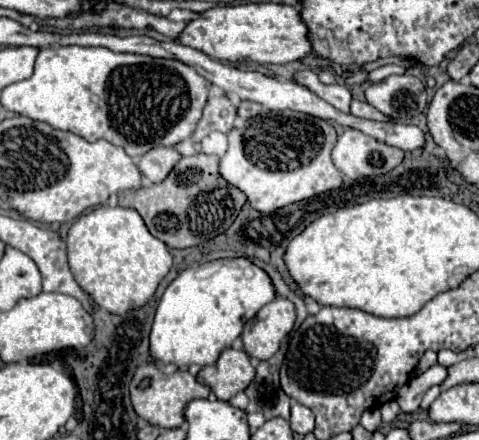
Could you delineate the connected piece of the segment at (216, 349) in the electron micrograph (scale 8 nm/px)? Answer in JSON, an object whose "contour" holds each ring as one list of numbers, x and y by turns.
{"contour":[[226,258,226,260,214,260,196,266,186,268,180,272,170,286,164,290,160,304,156,308,156,316,152,322,150,332,150,356,162,364,174,364,178,368,198,364,198,366,210,366,218,360,220,352,228,348,240,334,244,324,268,302,276,298,276,292,272,288,272,282,264,270,254,266,246,258]]}

